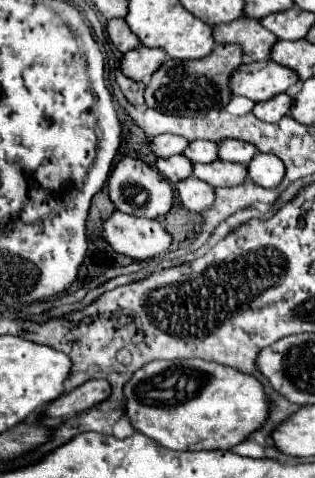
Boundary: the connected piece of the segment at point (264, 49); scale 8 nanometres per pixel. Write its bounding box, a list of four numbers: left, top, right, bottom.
[213,17,277,61]

